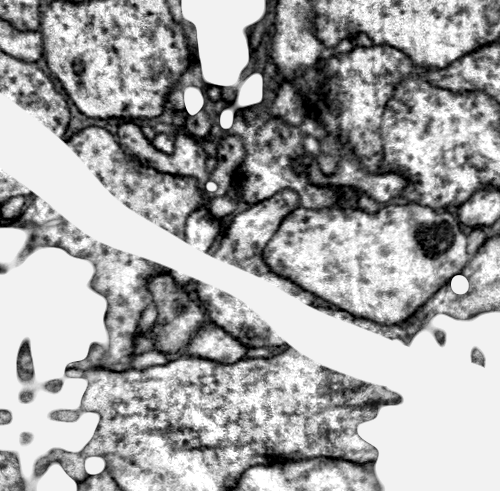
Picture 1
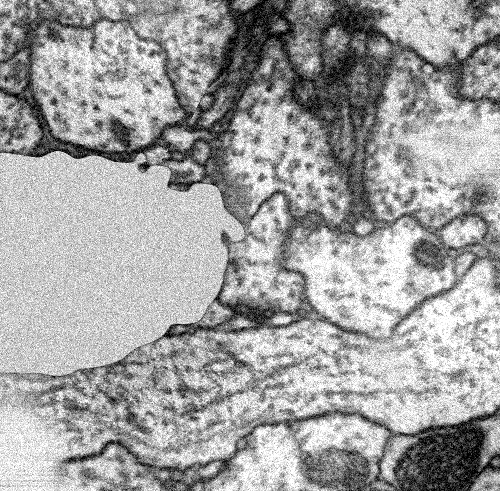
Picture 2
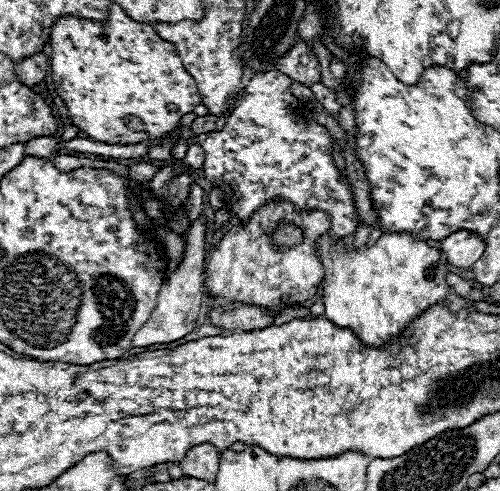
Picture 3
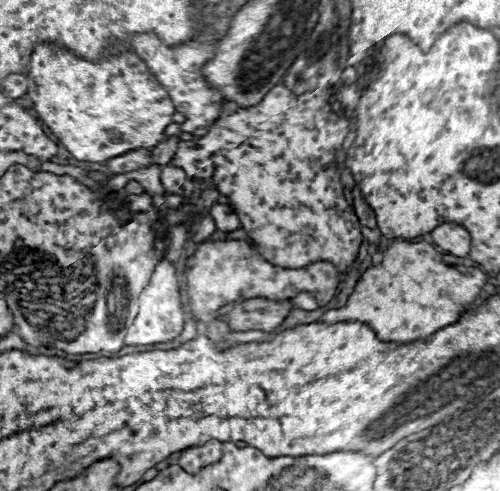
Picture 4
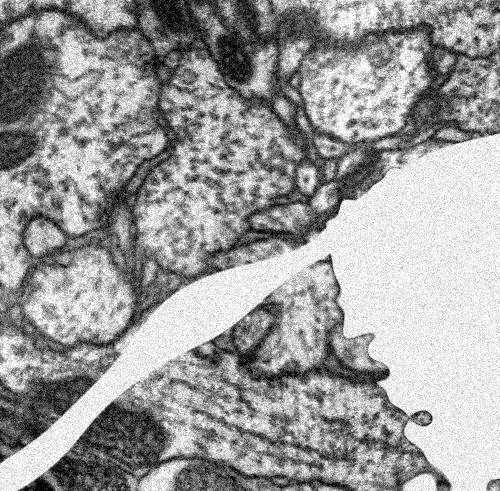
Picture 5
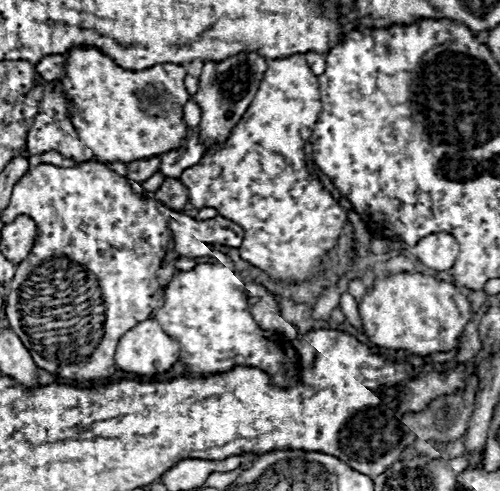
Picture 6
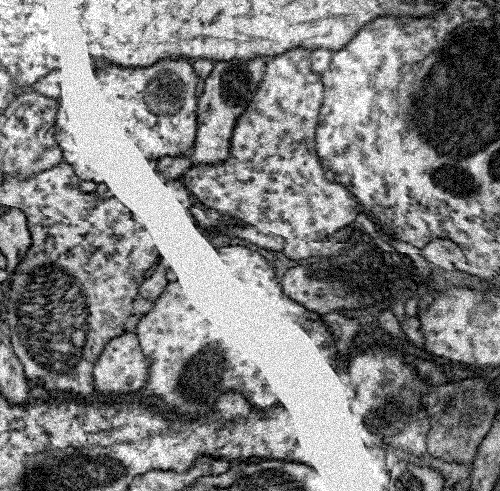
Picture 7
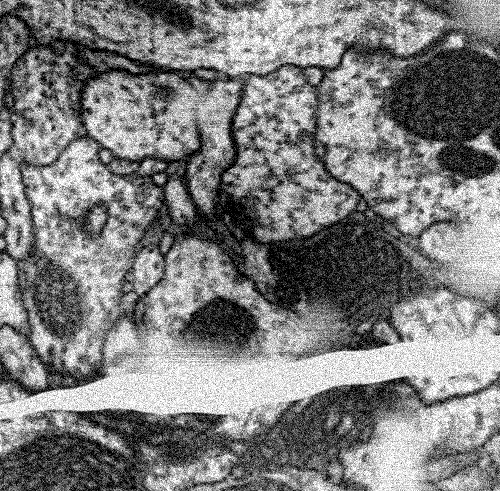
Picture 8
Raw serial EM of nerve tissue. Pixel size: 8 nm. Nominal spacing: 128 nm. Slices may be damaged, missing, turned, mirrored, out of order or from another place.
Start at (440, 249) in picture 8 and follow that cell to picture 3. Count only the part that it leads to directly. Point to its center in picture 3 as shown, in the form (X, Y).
(462, 248)

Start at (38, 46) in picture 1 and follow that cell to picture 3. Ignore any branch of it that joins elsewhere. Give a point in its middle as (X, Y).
(34, 70)

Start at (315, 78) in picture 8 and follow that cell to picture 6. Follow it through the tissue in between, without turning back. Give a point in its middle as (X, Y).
(315, 61)

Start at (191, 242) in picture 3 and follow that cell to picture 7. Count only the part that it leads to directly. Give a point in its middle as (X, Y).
(121, 369)

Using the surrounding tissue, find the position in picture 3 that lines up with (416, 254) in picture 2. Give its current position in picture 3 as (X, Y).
(417, 263)

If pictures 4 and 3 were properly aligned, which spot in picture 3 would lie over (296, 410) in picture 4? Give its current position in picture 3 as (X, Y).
(296, 413)

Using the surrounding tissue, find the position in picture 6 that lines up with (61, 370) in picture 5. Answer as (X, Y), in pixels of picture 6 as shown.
(425, 370)

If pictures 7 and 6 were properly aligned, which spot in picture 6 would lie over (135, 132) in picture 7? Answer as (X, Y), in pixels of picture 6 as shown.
(123, 139)

